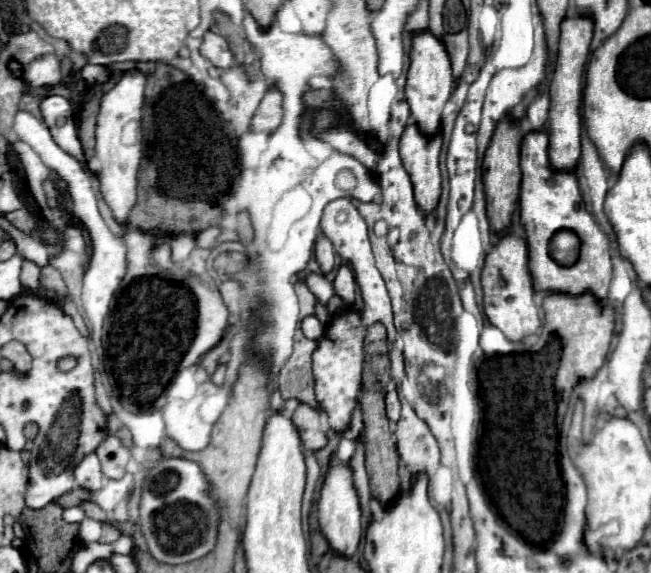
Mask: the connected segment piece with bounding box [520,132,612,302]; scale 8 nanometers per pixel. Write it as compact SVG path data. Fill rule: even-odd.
M532 134L522 142L522 190L520 190L520 218L526 230L526 242L530 250L530 272L536 292L546 294L570 294L578 296L584 292L594 294L598 302L608 300L608 286L612 280L612 262L606 234L598 228L594 218L588 214L574 172L556 170L548 164L548 134ZM558 230L574 230L580 238L580 258L574 266L560 266L548 252L550 238Z

